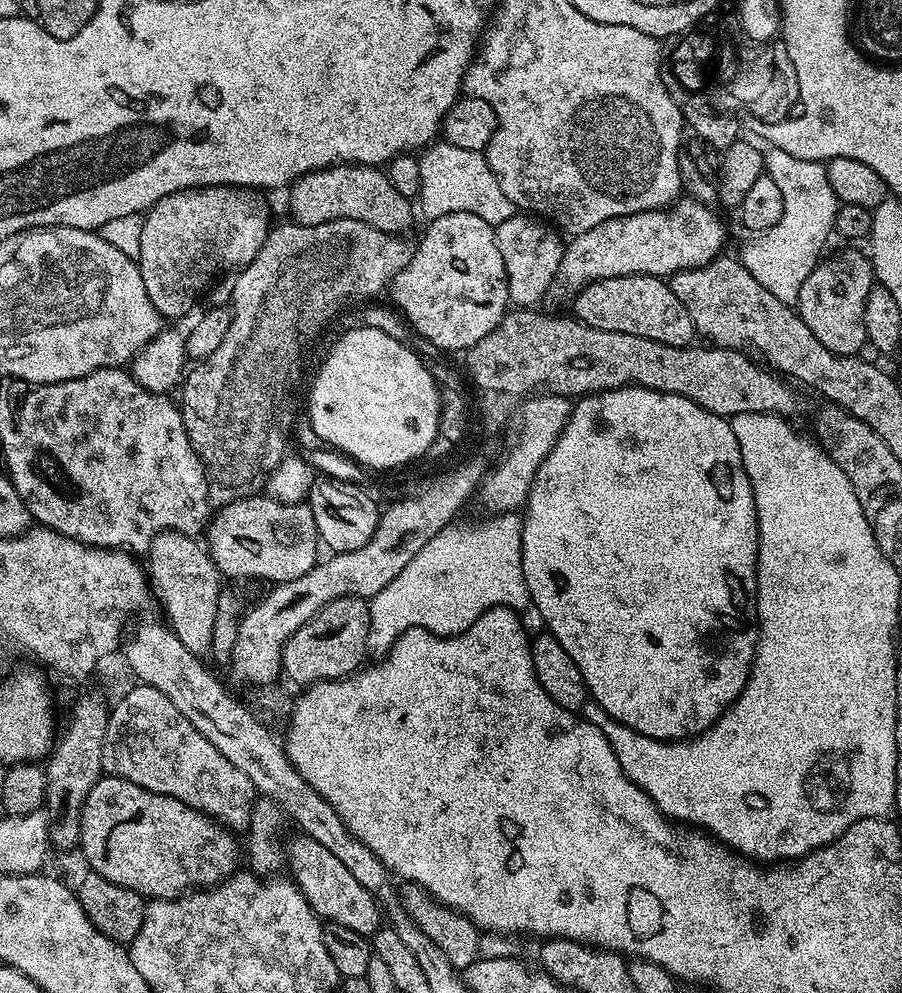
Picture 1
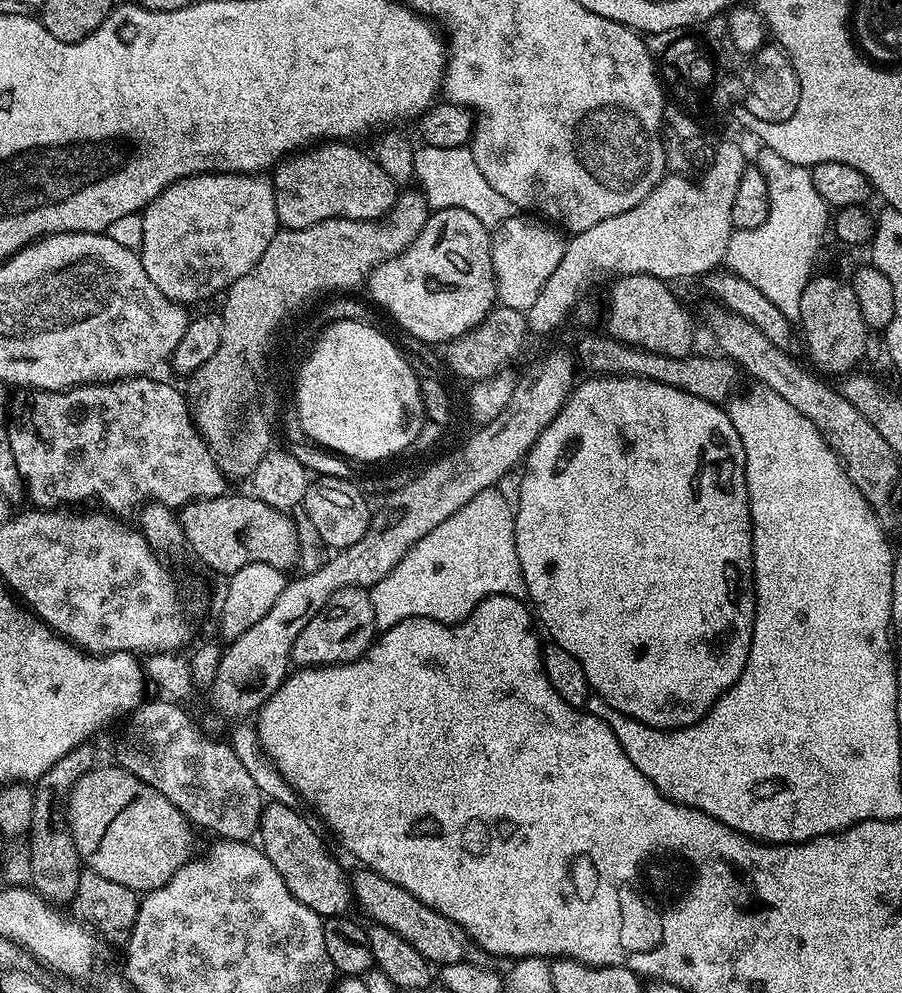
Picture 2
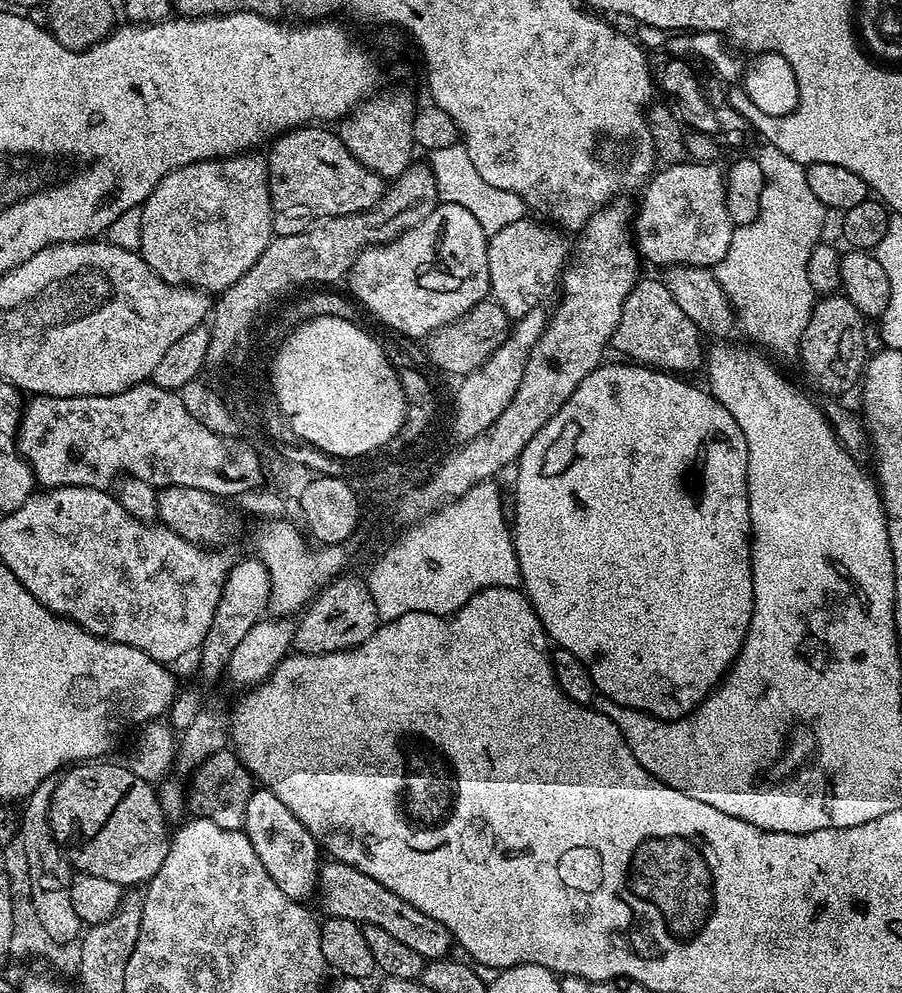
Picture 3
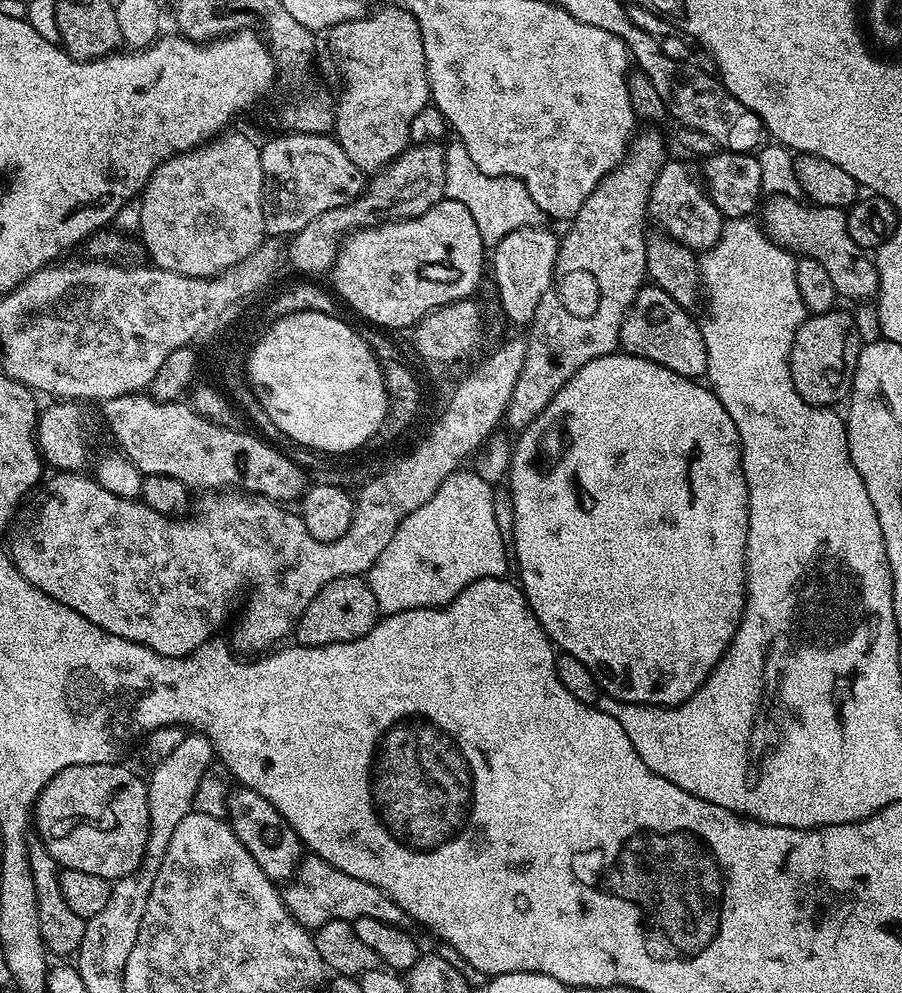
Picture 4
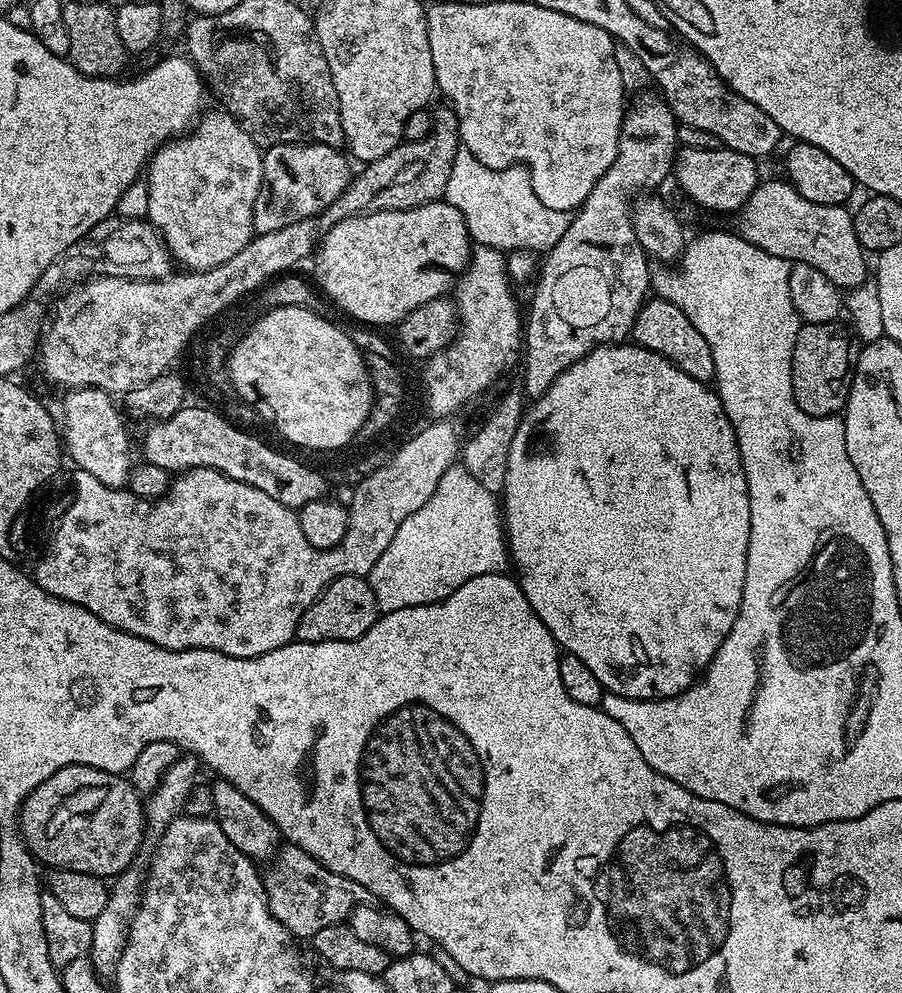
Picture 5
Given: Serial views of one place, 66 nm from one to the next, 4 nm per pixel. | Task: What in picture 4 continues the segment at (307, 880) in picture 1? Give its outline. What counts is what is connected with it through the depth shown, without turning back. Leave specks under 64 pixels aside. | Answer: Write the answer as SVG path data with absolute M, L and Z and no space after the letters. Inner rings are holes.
M236 786L228 793L228 814L226 823L232 827L238 842L250 850L250 858L262 866L262 870L274 882L287 882L296 874L296 869L300 867L302 857L306 849L300 843L298 834L262 794L254 794L254 790L243 786Z

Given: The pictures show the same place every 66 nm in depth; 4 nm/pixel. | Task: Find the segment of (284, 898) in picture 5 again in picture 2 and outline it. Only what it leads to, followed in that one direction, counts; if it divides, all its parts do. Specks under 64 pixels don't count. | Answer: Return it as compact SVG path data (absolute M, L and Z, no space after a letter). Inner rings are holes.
M360 866L357 869L350 876L352 899L355 907L360 907L372 924L386 926L394 930L394 934L406 938L406 942L410 942L410 946L414 946L414 950L418 950L418 954L425 956L433 966L453 964L469 955L470 941L458 922L452 922L438 910L426 906L426 902L414 898L410 890L382 878L369 868Z

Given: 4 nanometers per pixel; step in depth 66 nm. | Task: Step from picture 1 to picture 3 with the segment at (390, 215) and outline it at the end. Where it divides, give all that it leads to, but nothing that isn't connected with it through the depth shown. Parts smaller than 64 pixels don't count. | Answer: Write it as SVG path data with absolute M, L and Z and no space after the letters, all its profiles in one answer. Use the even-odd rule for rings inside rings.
M324 126L293 128L271 141L266 152L272 231L277 236L304 232L318 220L368 212L384 197L386 181L366 170L339 138Z

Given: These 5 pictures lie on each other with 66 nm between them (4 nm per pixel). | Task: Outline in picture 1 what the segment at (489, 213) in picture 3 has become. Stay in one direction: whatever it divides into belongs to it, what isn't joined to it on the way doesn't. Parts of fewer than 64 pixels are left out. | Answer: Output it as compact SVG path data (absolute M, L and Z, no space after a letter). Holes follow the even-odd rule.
M433 142L423 149L418 156L420 162L420 194L418 208L425 212L428 220L436 220L439 216L445 216L451 212L469 212L478 214L487 224L497 226L506 222L514 214L514 206L506 194L502 194L502 186L498 186L498 178L488 169L488 158L484 152L474 150L462 150L453 144Z

